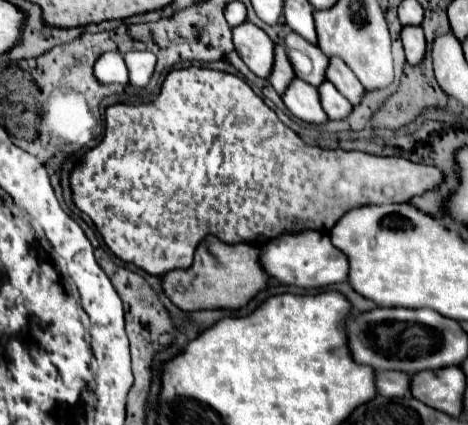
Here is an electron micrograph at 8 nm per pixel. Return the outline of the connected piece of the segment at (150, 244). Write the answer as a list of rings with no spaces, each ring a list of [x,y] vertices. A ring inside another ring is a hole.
[[[187,67],[187,69],[175,69],[167,75],[159,97],[153,103],[147,105],[113,105],[107,109],[105,115],[107,129],[101,139],[101,143],[95,149],[89,149],[81,161],[81,165],[71,173],[71,189],[73,189],[73,201],[75,205],[87,213],[97,229],[101,231],[107,247],[121,257],[123,261],[131,261],[137,267],[145,269],[151,275],[163,275],[171,269],[189,267],[193,261],[193,253],[197,245],[205,239],[205,235],[217,235],[221,241],[227,243],[251,243],[251,245],[263,245],[263,241],[271,241],[281,237],[281,233],[295,233],[295,231],[329,231],[339,217],[343,217],[349,209],[365,207],[365,205],[383,205],[383,203],[405,203],[417,195],[423,195],[431,189],[437,189],[445,175],[435,165],[423,165],[413,163],[403,157],[377,157],[367,155],[359,151],[331,151],[331,149],[319,149],[309,147],[297,133],[293,133],[287,125],[283,125],[275,111],[271,111],[261,97],[255,95],[255,91],[237,75],[203,69],[203,67]]]

